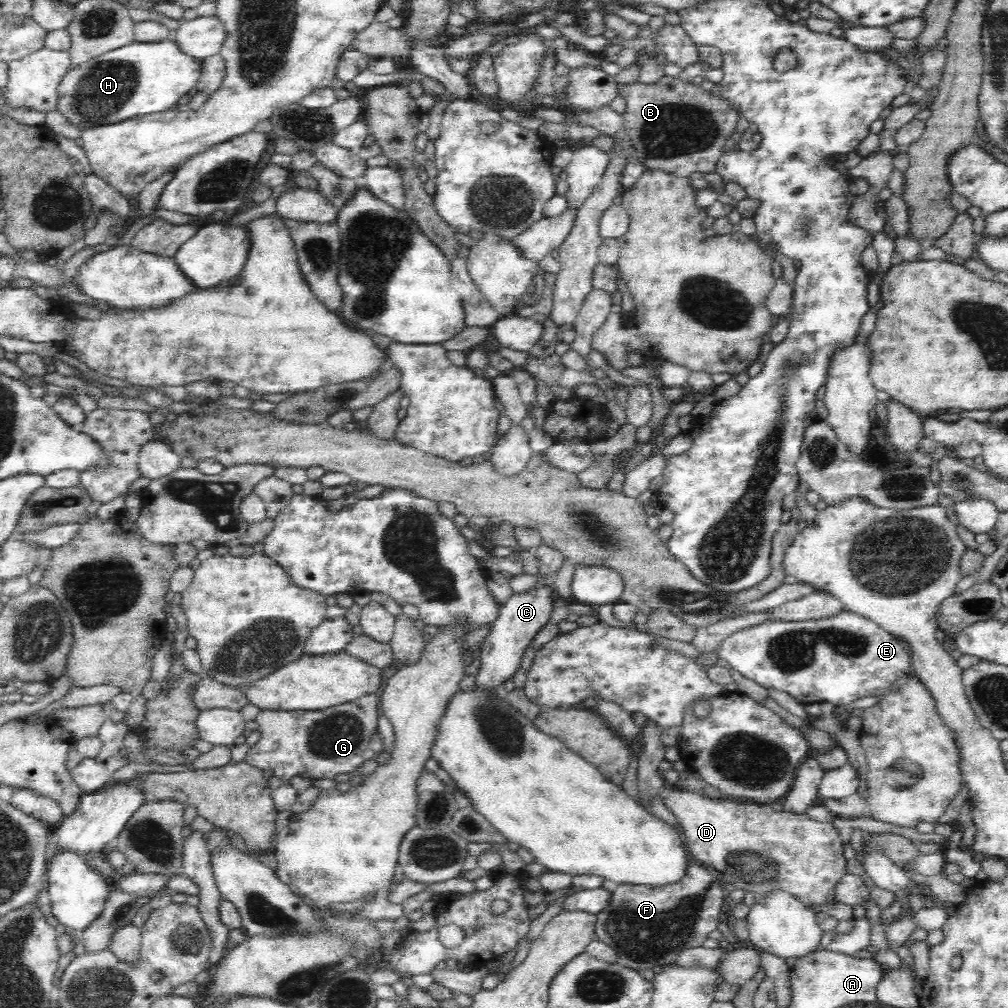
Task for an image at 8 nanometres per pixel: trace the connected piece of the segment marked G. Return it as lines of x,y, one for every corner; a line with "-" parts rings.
376,694
361,696
346,704
316,711
260,711
255,721
259,726
260,737
257,743
249,748
245,761
252,767
272,770
272,776
279,778
283,784
292,776
303,776
313,780
333,779
336,774
348,774
357,770
366,760
372,760
382,752
382,740
378,736
379,699

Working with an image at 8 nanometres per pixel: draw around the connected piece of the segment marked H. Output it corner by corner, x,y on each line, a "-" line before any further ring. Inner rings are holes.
172,31
166,40
160,42
134,41
122,48
105,52
80,66
71,66
60,85
58,111
80,130
165,112
174,108
182,97
196,92
202,67
203,59
182,52

